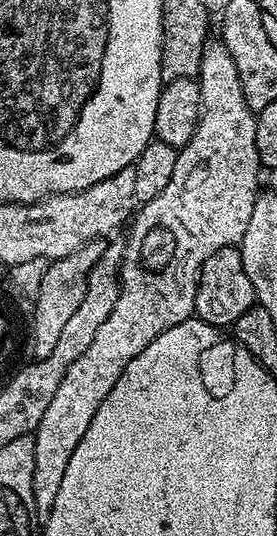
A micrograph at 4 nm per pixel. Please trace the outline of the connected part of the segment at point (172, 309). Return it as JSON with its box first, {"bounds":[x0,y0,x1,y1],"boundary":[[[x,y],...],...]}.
{"bounds":[32,42,260,518],"boundary":[[[221,42],[207,43],[196,79],[200,86],[202,103],[198,125],[190,141],[178,149],[176,167],[168,186],[164,186],[164,190],[160,190],[160,194],[152,198],[152,202],[137,209],[129,225],[130,233],[124,236],[126,249],[122,255],[116,306],[112,306],[112,314],[108,314],[100,330],[96,330],[96,338],[92,338],[88,350],[84,350],[84,354],[80,354],[80,358],[76,358],[76,362],[68,366],[68,374],[64,374],[64,379],[56,389],[56,395],[52,397],[52,403],[48,405],[48,410],[44,410],[44,418],[40,418],[40,426],[32,434],[32,494],[39,517],[45,518],[52,510],[52,502],[56,502],[56,494],[60,490],[60,481],[64,479],[64,470],[68,470],[68,461],[72,459],[72,453],[76,451],[80,438],[84,438],[88,431],[96,410],[100,410],[100,402],[108,398],[112,386],[116,386],[120,374],[124,374],[124,366],[128,366],[128,362],[132,362],[132,358],[136,358],[136,354],[140,354],[144,346],[156,342],[156,338],[160,338],[164,330],[172,330],[172,326],[195,315],[194,303],[204,262],[221,247],[241,245],[244,230],[248,230],[248,217],[252,214],[252,206],[260,191],[256,113],[248,106],[248,102],[244,102],[244,86],[240,86],[236,62],[232,62],[232,54],[228,54]]]}

